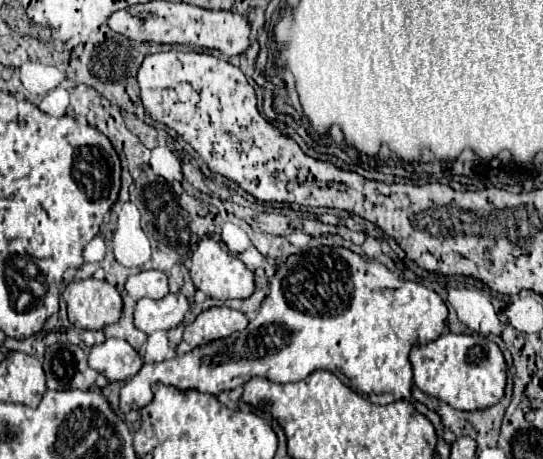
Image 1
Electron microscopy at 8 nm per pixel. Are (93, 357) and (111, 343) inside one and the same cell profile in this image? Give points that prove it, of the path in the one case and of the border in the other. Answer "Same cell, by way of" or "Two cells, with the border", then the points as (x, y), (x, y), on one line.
Same cell, by way of (104, 352)

